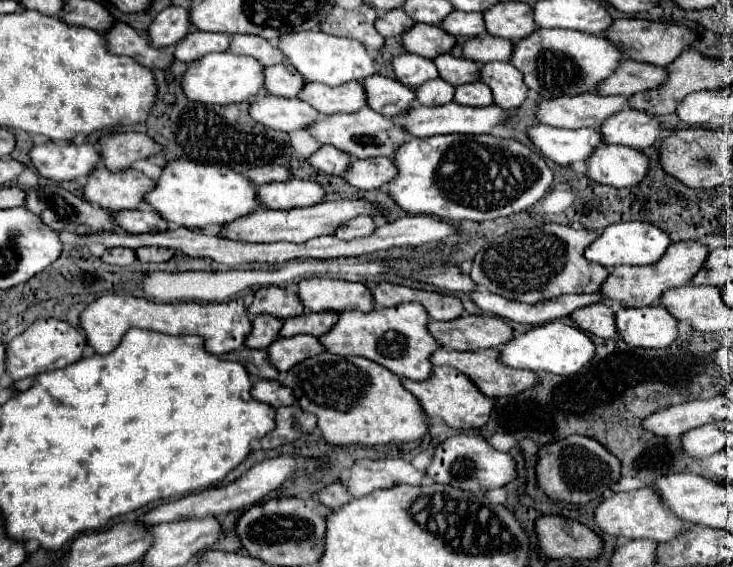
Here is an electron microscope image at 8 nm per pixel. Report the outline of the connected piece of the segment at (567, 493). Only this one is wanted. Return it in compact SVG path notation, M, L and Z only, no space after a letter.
M571 435L563 441L545 445L539 451L537 461L537 481L541 489L553 501L585 505L593 499L599 499L605 489L617 483L621 477L621 461L609 453L599 441L583 435Z

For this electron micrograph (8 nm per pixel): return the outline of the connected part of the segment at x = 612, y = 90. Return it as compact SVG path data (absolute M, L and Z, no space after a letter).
M627 59L625 63L621 63L617 67L617 71L611 77L607 77L599 85L597 93L631 97L635 93L657 89L665 79L667 79L665 67L655 67L649 63L639 63L639 61Z

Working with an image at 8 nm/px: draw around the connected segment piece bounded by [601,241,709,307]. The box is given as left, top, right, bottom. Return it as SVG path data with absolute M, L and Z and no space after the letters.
M679 241L679 243L671 243L663 255L661 261L651 263L651 265L643 265L643 267L615 267L609 277L603 281L601 285L601 293L605 295L605 299L611 301L619 301L625 307L645 307L645 305L653 305L659 301L659 297L673 287L681 287L691 283L693 275L699 271L699 267L705 263L709 255L709 249L699 243L699 241Z

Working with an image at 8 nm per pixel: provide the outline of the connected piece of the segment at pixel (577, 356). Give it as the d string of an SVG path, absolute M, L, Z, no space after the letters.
M561 321L537 325L529 329L523 335L515 335L509 343L503 345L499 359L503 365L513 367L513 369L529 369L529 371L547 371L547 373L557 373L557 375L573 375L577 373L585 363L589 363L595 355L595 345L593 341L577 327L565 325Z

